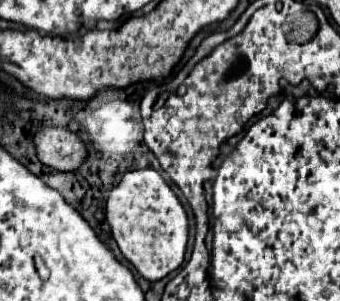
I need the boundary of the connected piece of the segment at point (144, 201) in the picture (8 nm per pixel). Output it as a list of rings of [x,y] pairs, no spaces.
[[[150,168],[128,172],[116,190],[110,192],[106,220],[120,252],[146,280],[156,282],[184,262],[188,218],[180,200],[158,172]]]

